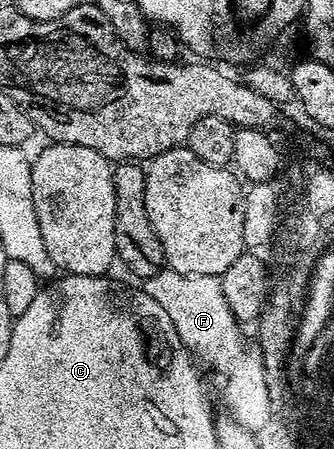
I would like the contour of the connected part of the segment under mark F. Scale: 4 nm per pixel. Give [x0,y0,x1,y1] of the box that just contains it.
[142,267,265,424]

